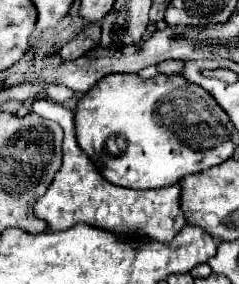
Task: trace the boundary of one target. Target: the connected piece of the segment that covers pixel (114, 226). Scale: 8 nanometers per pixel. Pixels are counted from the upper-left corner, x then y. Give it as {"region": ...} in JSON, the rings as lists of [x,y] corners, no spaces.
{"region":[[[36,100],[33,102],[33,112],[42,118],[55,120],[65,130],[63,164],[57,170],[45,196],[41,196],[33,208],[35,216],[49,224],[49,230],[69,230],[77,222],[85,222],[119,234],[145,234],[159,242],[167,242],[185,226],[179,184],[157,190],[129,190],[115,186],[103,178],[91,158],[79,148],[75,138],[75,116],[71,110],[51,100]]]}

